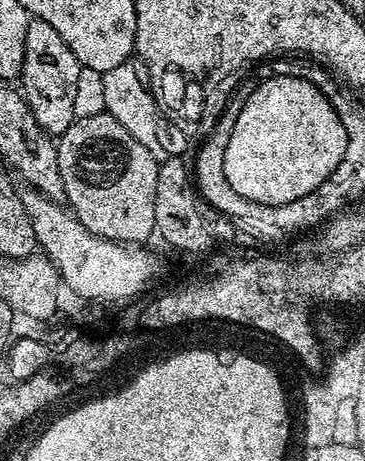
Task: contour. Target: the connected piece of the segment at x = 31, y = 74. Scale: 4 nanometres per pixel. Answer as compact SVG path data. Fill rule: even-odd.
M32 17L28 20L25 37L25 57L18 76L18 87L22 92L34 121L47 135L59 137L76 122L74 117L74 93L76 92L80 62L76 54L58 37L58 29L46 25L46 21Z

